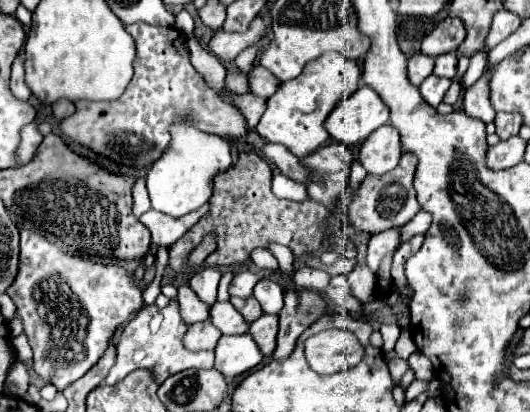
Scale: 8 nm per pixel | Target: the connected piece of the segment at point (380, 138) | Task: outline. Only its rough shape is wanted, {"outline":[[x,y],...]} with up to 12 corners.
{"outline":[[378,128],[360,146],[368,174],[386,174],[402,156],[398,130]]}

